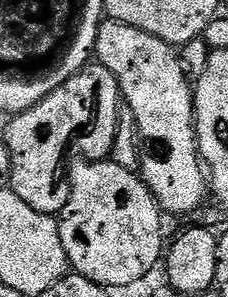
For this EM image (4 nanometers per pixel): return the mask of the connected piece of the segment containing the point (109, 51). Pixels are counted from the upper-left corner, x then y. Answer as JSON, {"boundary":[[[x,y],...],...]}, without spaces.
{"boundary":[[[106,18],[99,26],[95,56],[100,67],[115,74],[124,103],[133,111],[141,139],[141,179],[166,213],[188,217],[206,203],[207,172],[197,151],[194,85],[178,49],[135,26]]]}

